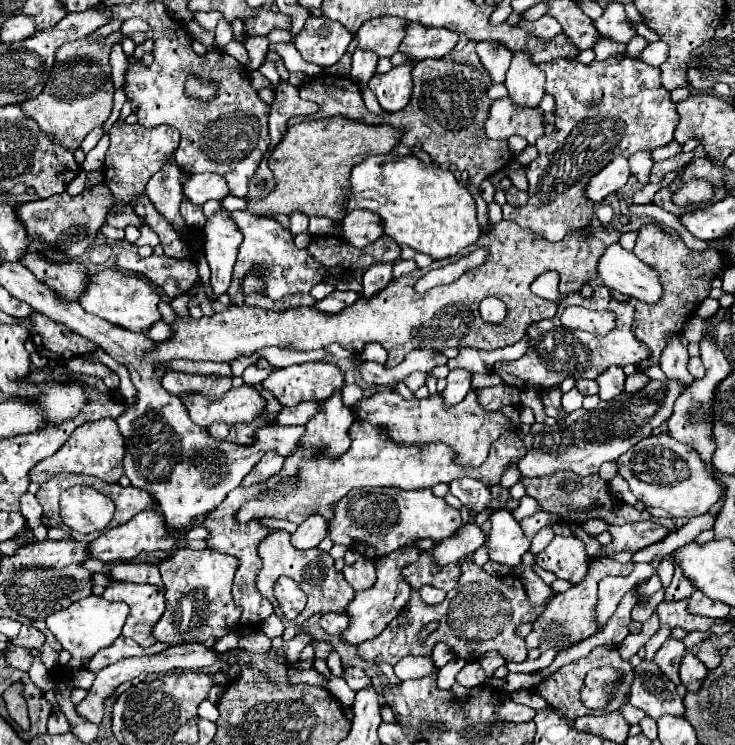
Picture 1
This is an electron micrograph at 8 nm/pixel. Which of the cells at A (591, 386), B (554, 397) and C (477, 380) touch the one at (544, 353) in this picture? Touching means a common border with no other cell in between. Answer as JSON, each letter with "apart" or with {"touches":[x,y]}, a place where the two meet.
{"A":{"touches":[586,378]},"B":{"touches":[548,388]},"C":{"touches":[497,375]}}

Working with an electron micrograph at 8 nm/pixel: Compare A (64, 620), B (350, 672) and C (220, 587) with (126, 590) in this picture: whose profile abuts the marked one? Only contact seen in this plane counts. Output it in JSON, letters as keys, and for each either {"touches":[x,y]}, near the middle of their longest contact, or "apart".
{"A":{"touches":[125,604]},"B":"apart","C":{"touches":[160,616]}}

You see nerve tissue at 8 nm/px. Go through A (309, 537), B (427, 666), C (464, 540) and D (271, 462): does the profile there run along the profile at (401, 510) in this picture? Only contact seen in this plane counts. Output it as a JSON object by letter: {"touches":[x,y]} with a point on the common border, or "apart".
{"A":{"touches":[327,528]},"B":"apart","C":{"touches":[448,536]},"D":"apart"}

